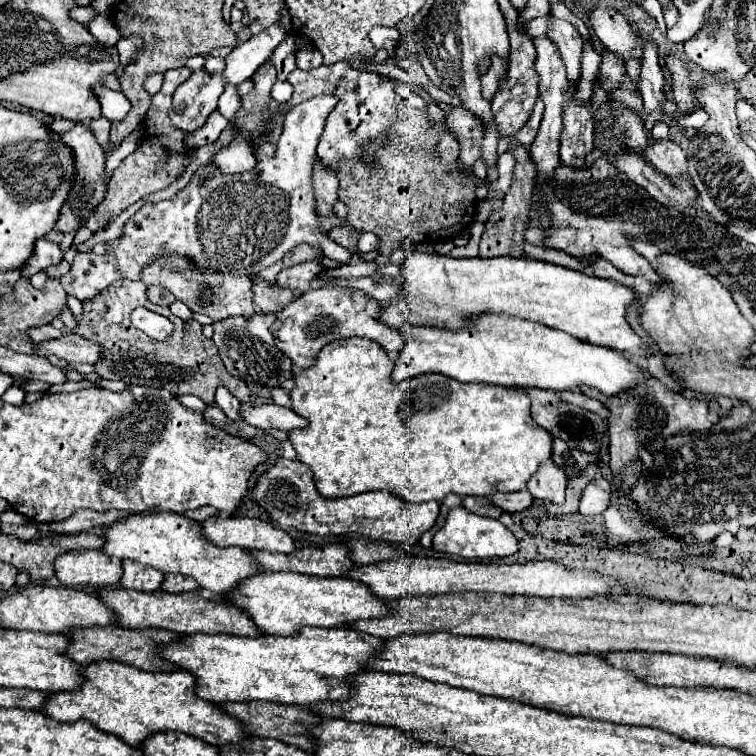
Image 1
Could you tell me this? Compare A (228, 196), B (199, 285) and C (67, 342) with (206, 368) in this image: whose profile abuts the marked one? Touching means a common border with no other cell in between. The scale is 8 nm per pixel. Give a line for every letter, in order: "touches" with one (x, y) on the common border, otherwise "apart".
A: touches (108, 286)
B: touches (143, 283)
C: touches (93, 341)

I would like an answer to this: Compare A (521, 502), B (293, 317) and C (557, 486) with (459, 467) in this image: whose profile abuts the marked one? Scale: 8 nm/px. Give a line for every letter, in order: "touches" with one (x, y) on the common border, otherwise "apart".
A: touches (507, 492)
B: touches (347, 338)
C: touches (536, 471)

